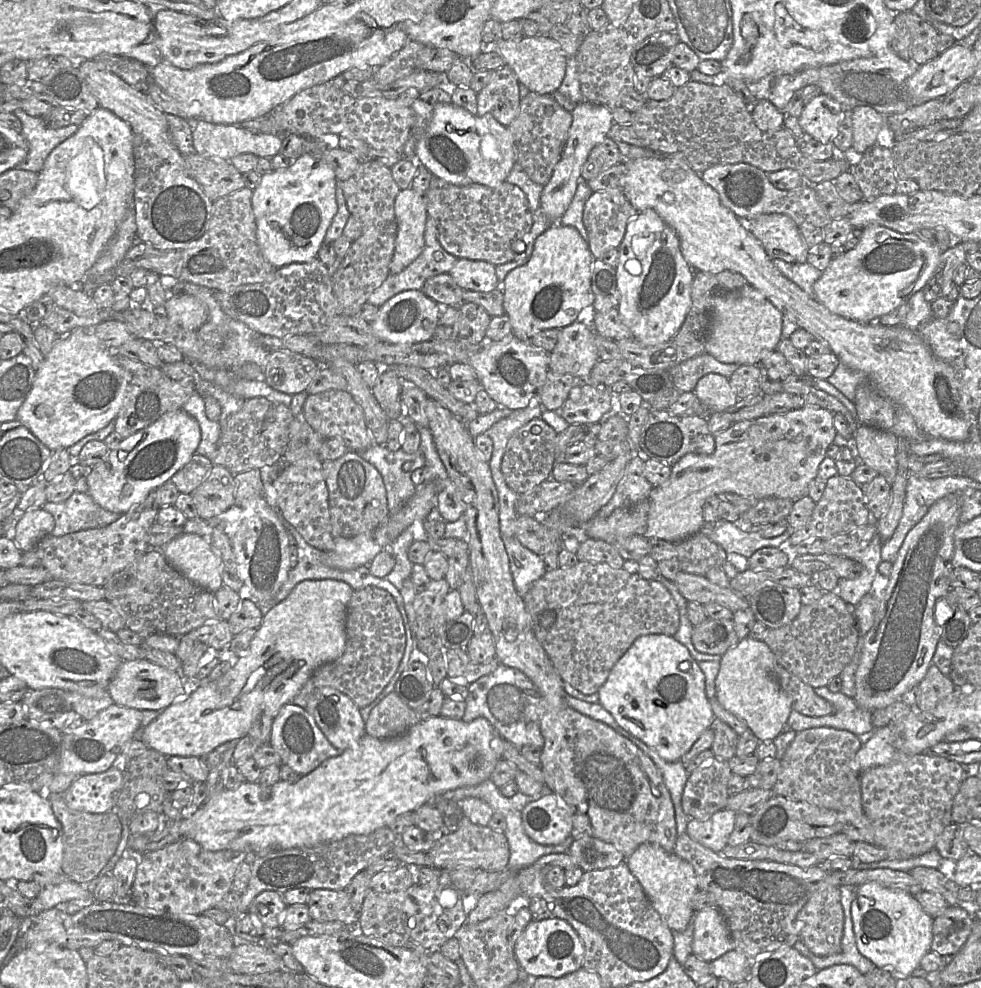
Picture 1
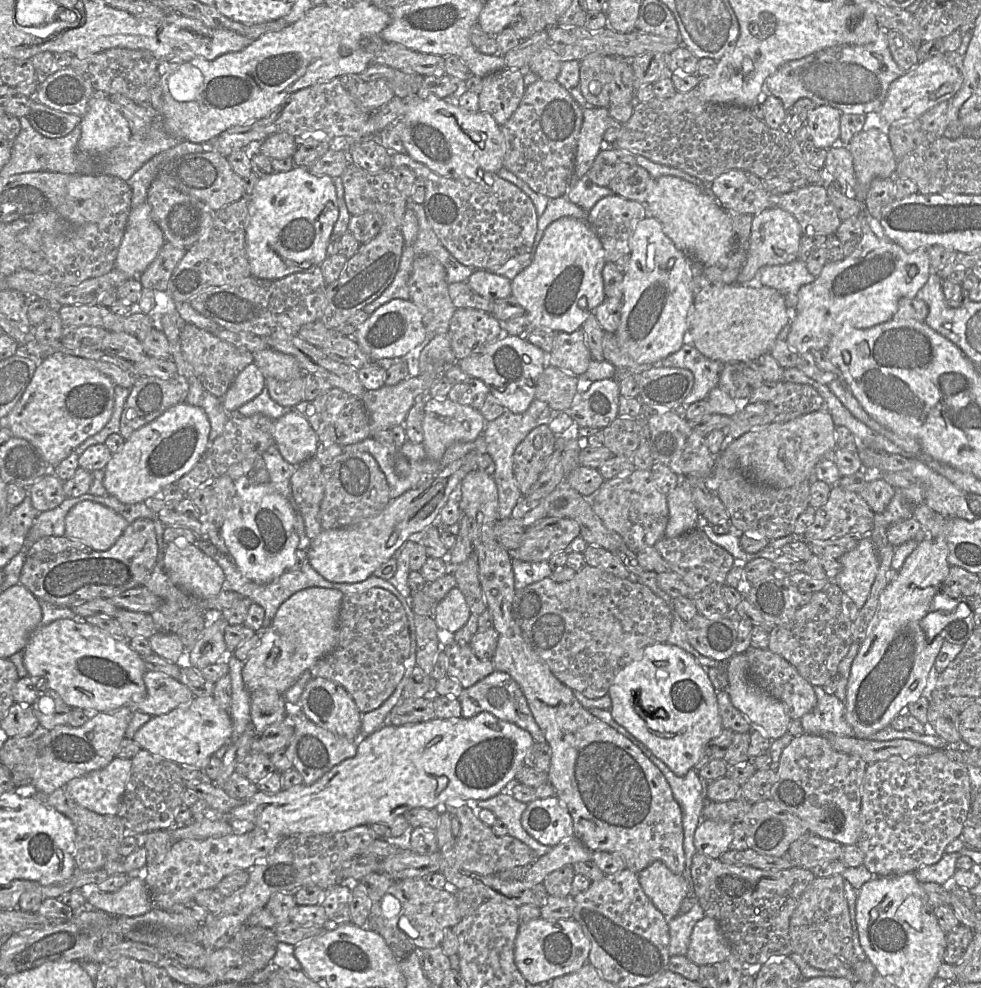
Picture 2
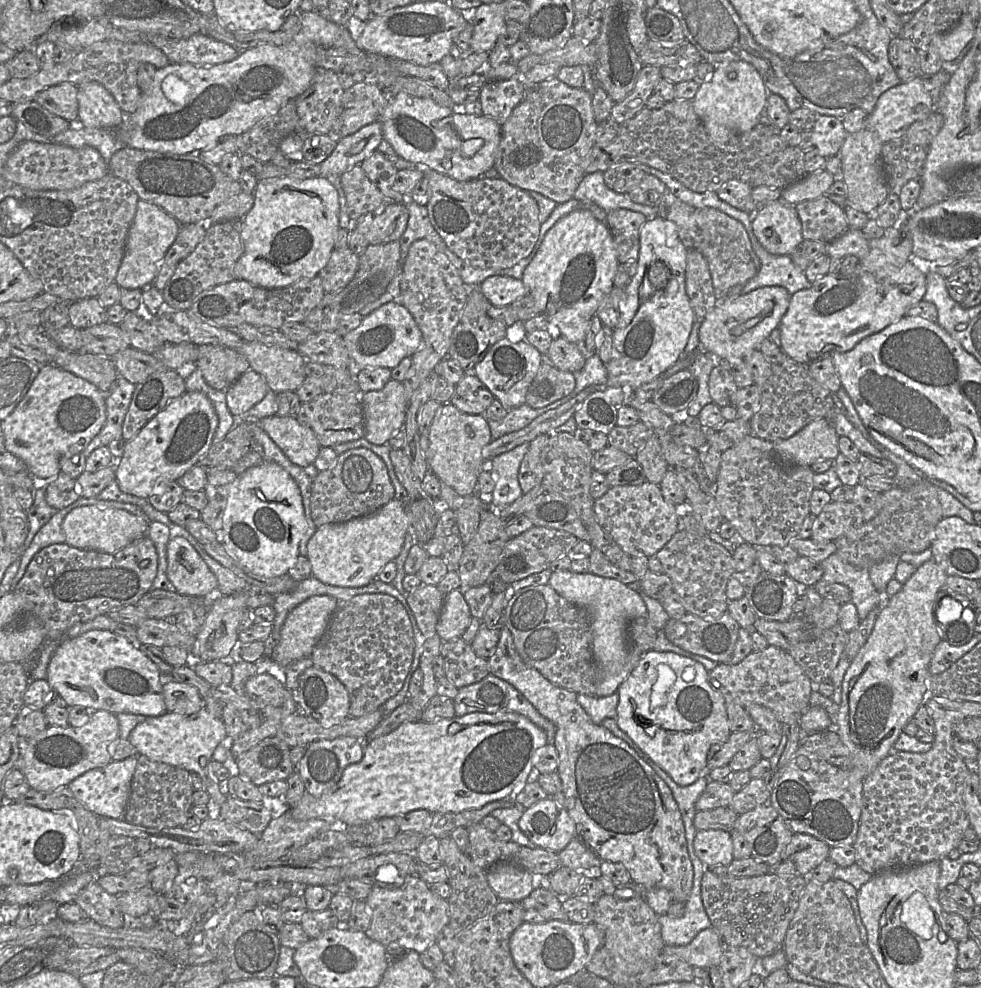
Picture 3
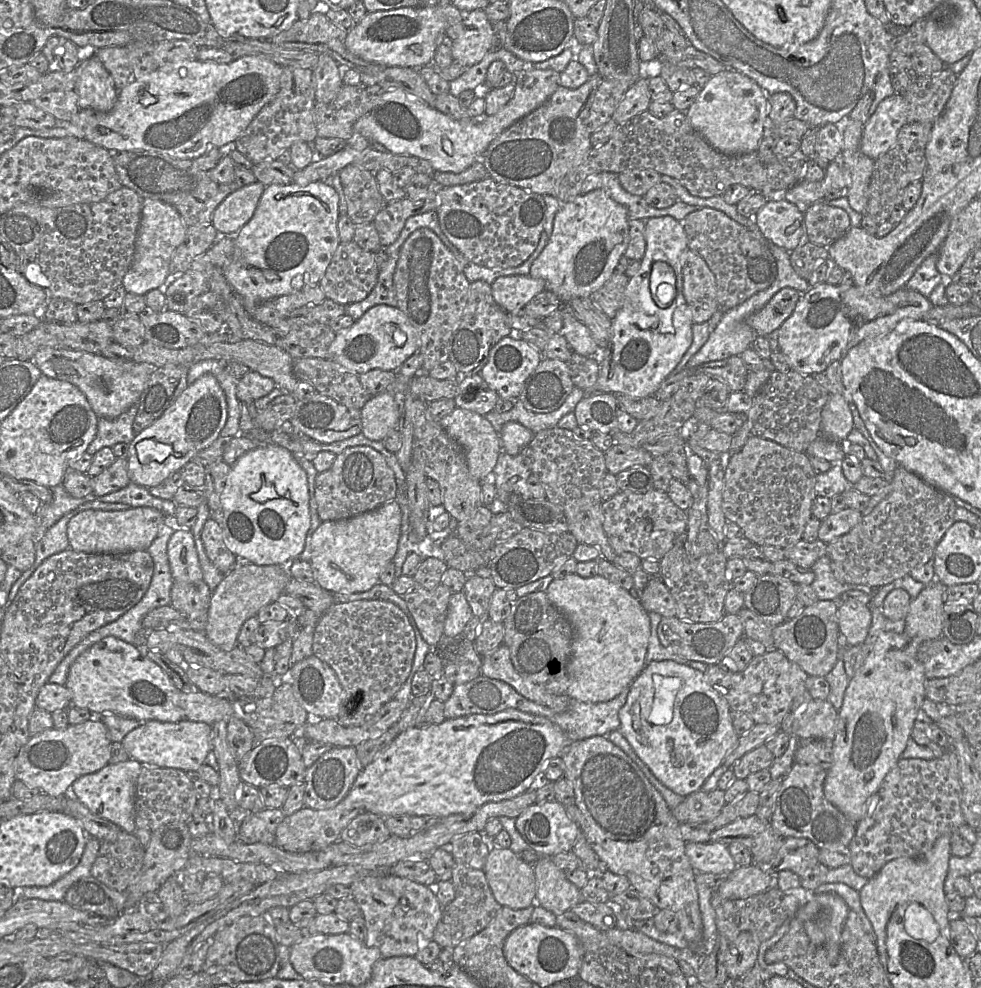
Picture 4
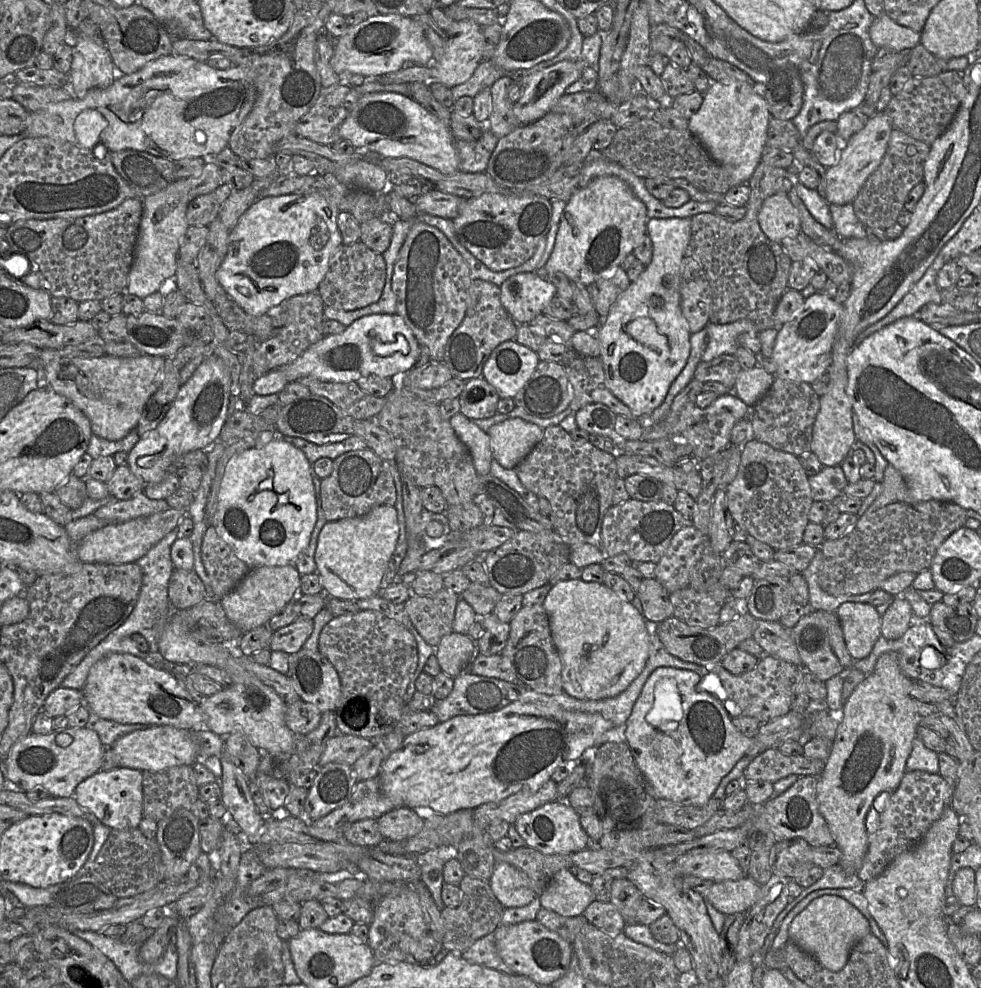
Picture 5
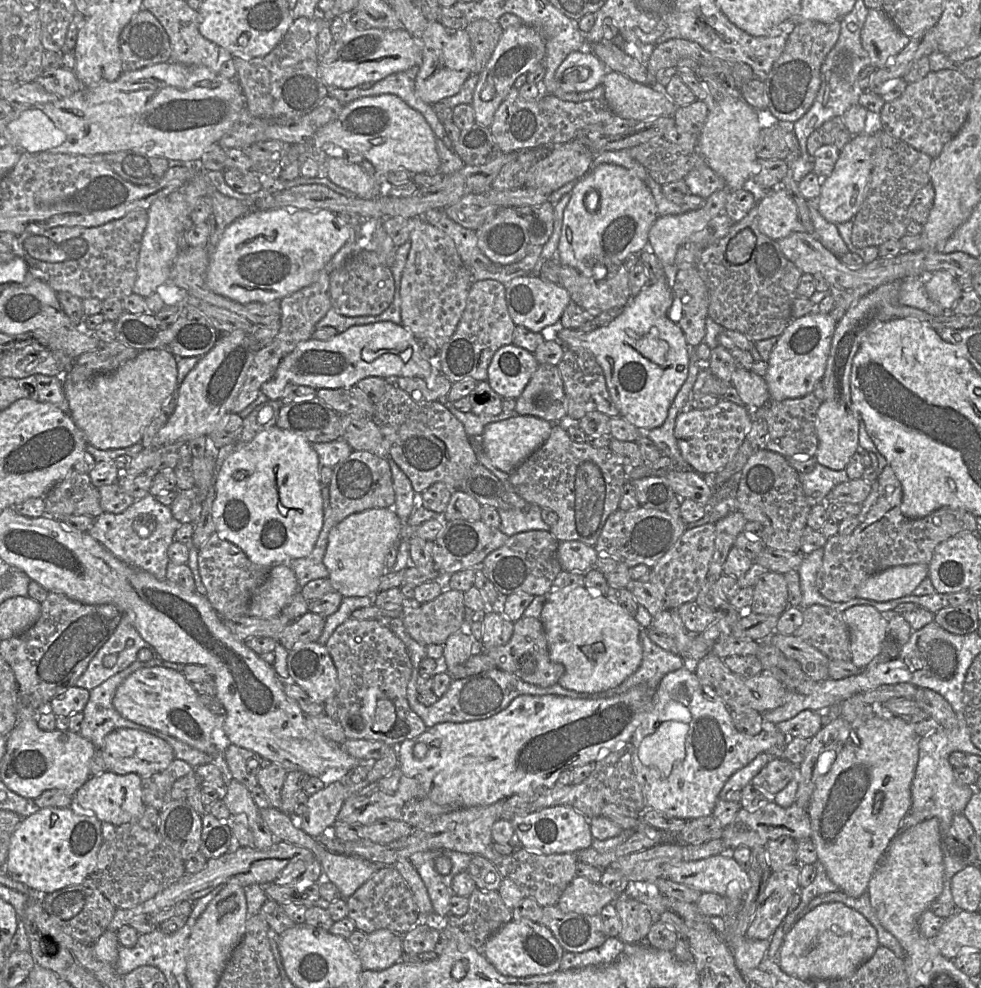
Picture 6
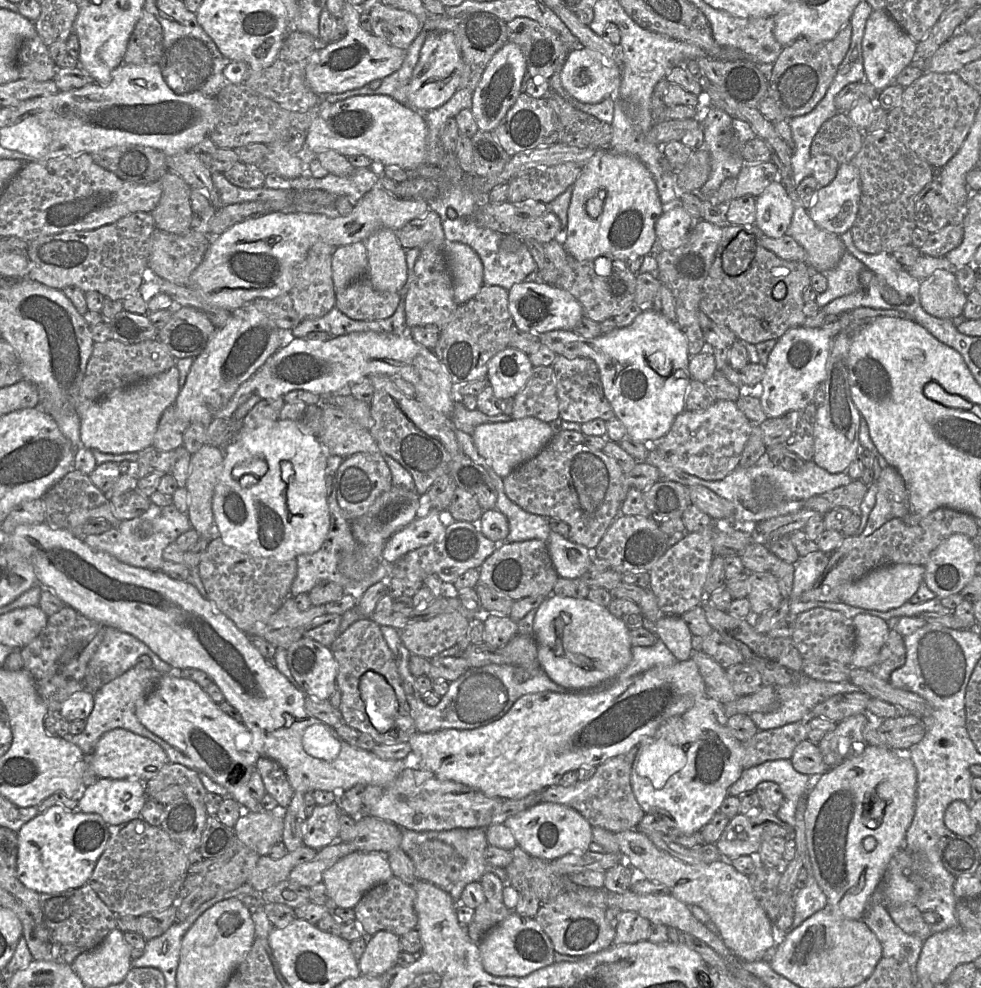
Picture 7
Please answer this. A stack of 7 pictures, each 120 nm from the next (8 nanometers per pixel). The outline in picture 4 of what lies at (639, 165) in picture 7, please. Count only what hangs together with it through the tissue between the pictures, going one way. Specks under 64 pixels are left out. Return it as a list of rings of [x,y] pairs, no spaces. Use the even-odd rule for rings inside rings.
[[[600,189],[586,194],[580,193],[572,200],[562,203],[555,216],[553,231],[545,248],[532,263],[529,276],[543,280],[546,290],[554,293],[562,304],[576,297],[590,297],[608,281],[620,258],[624,256],[629,243],[629,219],[627,209]]]

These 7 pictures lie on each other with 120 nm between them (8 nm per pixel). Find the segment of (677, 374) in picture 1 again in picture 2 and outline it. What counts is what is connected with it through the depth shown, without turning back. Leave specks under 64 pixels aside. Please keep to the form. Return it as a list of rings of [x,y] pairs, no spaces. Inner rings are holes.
[[[683,344],[660,363],[654,363],[653,367],[683,368],[693,374],[693,388],[678,409],[678,415],[684,417],[689,405],[707,399],[709,392],[718,386],[724,364],[707,358],[693,344]]]

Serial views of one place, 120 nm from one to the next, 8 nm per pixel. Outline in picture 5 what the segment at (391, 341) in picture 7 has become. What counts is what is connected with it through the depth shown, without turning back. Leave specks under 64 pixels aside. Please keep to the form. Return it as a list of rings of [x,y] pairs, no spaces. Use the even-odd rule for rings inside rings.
[[[371,314],[355,320],[346,329],[334,335],[327,335],[308,347],[291,363],[270,371],[256,379],[253,392],[256,395],[278,394],[289,383],[305,376],[312,376],[324,382],[357,382],[369,375],[392,377],[396,373],[407,373],[412,370],[420,354],[420,345],[402,317],[395,314]]]

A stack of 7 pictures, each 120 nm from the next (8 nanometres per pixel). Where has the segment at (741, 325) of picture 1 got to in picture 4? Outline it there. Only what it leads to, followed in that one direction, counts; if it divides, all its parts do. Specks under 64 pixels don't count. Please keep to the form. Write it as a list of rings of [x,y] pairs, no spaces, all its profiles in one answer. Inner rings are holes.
[[[783,288],[759,311],[747,318],[747,323],[758,336],[766,336],[779,329],[791,316],[802,293],[793,288]]]

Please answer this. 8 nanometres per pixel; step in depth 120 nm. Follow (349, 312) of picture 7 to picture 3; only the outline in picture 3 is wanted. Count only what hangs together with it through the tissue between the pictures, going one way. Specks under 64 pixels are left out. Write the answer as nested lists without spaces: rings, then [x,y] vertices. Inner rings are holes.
[[[348,247],[333,250],[326,266],[319,272],[325,293],[344,288],[354,277],[359,264],[359,256]]]

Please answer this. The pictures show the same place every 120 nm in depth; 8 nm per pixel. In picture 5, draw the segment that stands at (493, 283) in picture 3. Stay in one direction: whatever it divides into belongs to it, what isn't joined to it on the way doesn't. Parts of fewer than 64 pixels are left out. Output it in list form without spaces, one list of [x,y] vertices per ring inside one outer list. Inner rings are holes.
[[[536,272],[515,274],[500,286],[500,301],[519,325],[529,325],[556,294],[554,284]]]

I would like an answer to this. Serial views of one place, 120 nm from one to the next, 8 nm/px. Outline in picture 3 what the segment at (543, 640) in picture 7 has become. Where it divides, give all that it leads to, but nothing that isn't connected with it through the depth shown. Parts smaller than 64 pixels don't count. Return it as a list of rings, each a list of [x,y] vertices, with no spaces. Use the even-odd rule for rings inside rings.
[[[571,570],[553,572],[548,585],[561,597],[588,612],[592,652],[597,668],[595,696],[605,697],[616,693],[644,654],[633,647],[627,638],[628,623],[632,619],[647,616],[647,607],[640,594],[616,579],[597,576],[591,572],[574,573]]]

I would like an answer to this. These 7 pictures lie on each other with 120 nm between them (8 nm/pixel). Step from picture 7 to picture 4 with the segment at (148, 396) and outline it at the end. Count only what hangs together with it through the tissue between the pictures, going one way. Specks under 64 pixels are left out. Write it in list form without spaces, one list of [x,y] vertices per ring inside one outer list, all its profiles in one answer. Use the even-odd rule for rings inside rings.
[[[53,347],[38,350],[33,361],[43,375],[76,386],[85,395],[99,418],[116,418],[137,403],[151,373],[156,369],[148,363],[114,361],[101,354]]]

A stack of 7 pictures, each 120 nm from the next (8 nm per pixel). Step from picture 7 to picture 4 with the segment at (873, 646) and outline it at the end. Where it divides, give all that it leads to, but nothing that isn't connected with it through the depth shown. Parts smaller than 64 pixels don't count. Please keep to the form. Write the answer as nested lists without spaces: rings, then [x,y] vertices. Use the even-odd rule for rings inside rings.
[[[848,600],[838,607],[839,631],[845,636],[848,646],[862,644],[869,632],[872,614],[868,606],[856,600]]]

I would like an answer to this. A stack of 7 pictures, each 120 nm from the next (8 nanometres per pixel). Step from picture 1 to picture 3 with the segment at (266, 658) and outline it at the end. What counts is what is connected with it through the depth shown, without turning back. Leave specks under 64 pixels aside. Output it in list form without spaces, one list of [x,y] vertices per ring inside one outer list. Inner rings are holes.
[[[315,595],[296,606],[288,614],[281,628],[280,639],[271,660],[280,667],[312,654],[314,647],[326,630],[328,622],[338,606],[338,600],[330,595]],[[206,707],[191,715],[174,712],[165,712],[159,716],[147,717],[135,726],[128,740],[136,748],[138,754],[144,755],[154,762],[162,762],[196,773],[203,783],[210,799],[209,817],[219,818],[219,807],[226,800],[226,795],[219,789],[219,782],[212,777],[208,764],[212,760],[215,748],[227,737],[227,732],[222,719],[212,715]]]

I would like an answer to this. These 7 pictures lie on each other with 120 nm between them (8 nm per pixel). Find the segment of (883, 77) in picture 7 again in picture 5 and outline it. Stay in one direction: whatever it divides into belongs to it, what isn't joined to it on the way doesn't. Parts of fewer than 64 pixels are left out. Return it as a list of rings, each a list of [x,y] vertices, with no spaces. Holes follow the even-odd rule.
[[[884,12],[875,17],[869,35],[876,47],[888,47],[894,51],[910,51],[920,43],[919,32],[897,24]]]

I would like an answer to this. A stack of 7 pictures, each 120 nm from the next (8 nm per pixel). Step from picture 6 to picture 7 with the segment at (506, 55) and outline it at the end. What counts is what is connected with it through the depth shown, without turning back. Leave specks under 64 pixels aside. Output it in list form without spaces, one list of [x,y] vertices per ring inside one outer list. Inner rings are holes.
[[[508,41],[493,56],[473,91],[471,110],[479,130],[493,132],[499,125],[520,95],[526,72],[526,61],[520,47]]]

